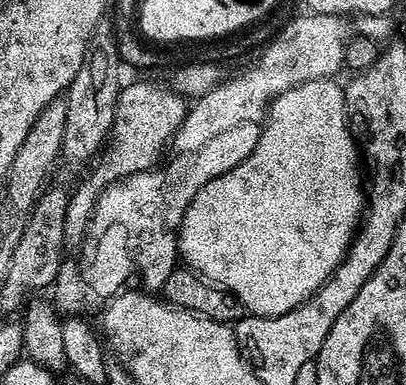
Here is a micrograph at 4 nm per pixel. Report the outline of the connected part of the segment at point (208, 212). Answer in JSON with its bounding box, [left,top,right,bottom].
[178,78,368,318]

